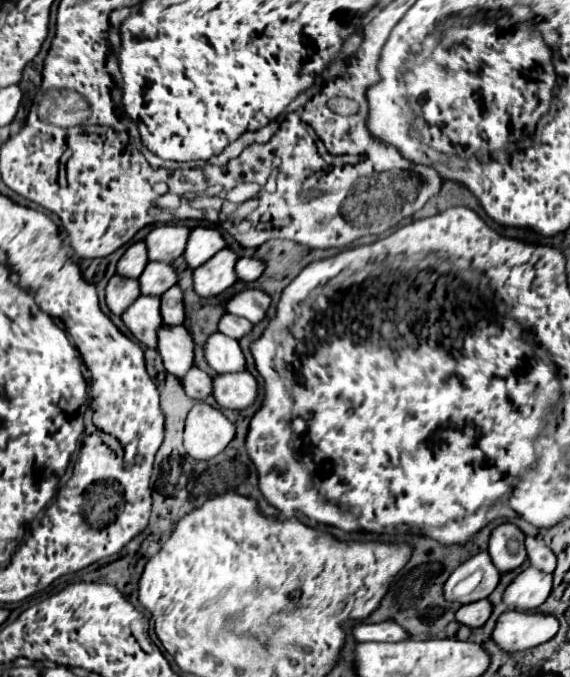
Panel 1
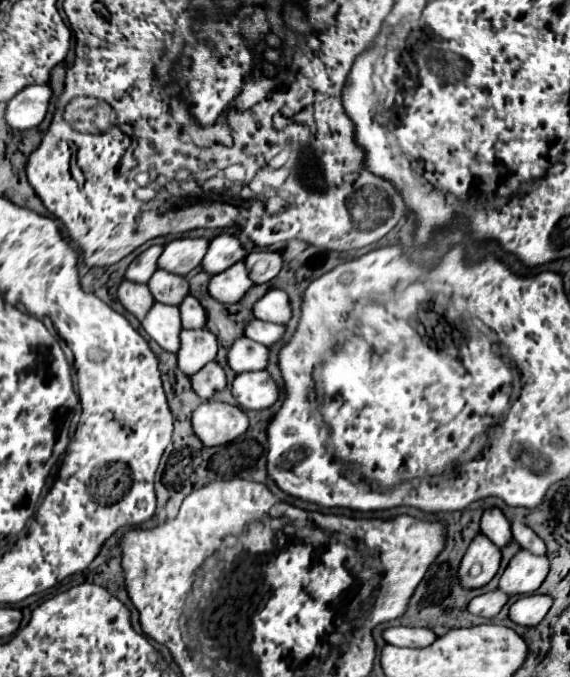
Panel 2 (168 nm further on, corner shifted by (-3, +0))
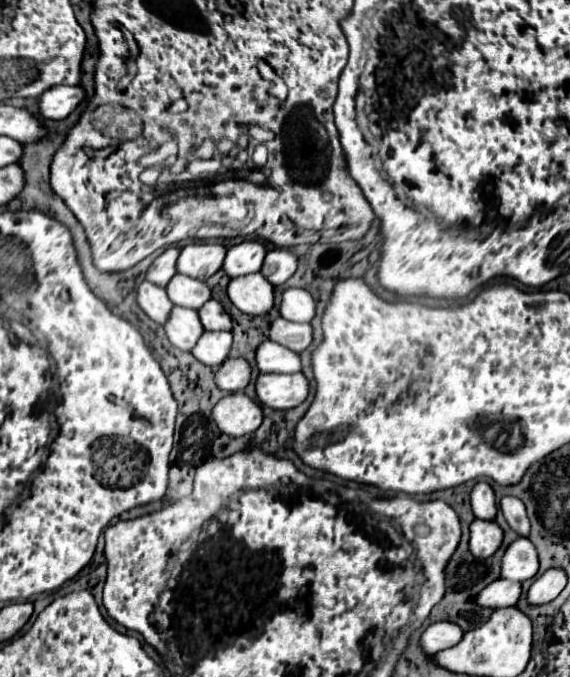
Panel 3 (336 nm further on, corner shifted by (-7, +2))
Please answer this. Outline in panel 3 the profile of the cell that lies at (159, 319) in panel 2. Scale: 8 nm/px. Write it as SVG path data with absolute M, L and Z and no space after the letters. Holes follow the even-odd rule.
M179 306L171 310L167 322L163 324L163 330L169 342L179 350L191 350L199 340L199 334L205 332L205 328L199 322L197 310L179 308Z

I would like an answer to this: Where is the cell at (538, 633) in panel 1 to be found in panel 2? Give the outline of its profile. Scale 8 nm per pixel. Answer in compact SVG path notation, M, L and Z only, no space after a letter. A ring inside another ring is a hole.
M531 594L531 596L521 596L517 602L511 604L509 608L509 618L515 624L521 626L535 626L543 620L543 616L549 612L553 598L549 594Z

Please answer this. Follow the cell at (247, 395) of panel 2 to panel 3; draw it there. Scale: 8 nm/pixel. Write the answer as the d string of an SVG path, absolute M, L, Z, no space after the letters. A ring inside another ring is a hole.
M259 374L255 392L261 404L275 410L289 410L299 406L309 394L307 378L297 374Z

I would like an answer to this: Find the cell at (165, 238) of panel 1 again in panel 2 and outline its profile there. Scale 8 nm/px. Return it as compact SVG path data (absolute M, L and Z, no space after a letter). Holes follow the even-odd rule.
M177 238L165 246L159 258L159 268L177 276L185 276L201 264L207 248L209 242L203 238Z

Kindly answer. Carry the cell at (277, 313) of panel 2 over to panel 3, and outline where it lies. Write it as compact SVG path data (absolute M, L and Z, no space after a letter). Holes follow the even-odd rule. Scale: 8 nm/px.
M287 288L281 296L279 314L291 322L311 322L315 316L315 300L307 290Z

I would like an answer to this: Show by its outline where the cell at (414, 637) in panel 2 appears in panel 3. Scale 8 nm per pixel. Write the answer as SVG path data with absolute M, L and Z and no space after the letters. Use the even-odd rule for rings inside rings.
M435 622L425 628L419 638L419 646L425 654L435 654L449 646L455 646L463 636L463 630L453 622Z

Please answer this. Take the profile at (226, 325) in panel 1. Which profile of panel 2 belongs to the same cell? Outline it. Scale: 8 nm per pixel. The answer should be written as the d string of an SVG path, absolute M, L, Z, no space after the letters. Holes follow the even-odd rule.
M251 320L245 328L245 336L259 342L259 344L265 344L265 346L273 346L277 344L285 334L285 326L279 326L279 324L273 324L273 322L263 322L263 320Z

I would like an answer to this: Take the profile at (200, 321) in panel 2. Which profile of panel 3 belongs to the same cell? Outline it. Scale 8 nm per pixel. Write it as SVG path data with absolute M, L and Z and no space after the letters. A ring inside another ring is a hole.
M217 300L205 302L197 312L205 330L231 330L231 316Z

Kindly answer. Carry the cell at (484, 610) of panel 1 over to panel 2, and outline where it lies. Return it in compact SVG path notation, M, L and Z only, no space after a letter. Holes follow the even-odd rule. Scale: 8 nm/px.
M497 588L497 590L493 590L493 592L485 592L485 594L475 596L475 598L469 602L467 610L469 610L471 614L475 614L475 616L495 618L495 616L501 612L501 608L507 604L507 600L509 600L509 596Z

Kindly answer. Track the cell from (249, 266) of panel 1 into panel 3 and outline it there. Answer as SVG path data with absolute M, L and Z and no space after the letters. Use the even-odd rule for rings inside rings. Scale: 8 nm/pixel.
M273 248L267 252L261 274L273 284L283 284L297 270L297 256L287 248Z

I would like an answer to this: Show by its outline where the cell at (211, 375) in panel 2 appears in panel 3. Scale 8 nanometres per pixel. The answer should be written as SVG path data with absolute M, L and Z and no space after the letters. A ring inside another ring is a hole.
M227 358L215 374L215 384L223 392L237 392L237 390L243 390L247 386L249 376L251 376L251 366L247 360Z

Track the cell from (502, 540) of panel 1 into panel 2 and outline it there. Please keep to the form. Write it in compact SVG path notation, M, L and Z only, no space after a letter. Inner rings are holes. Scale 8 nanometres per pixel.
M497 506L483 512L483 516L481 516L481 532L487 538L491 538L491 542L497 544L499 548L503 548L511 540L511 524Z

